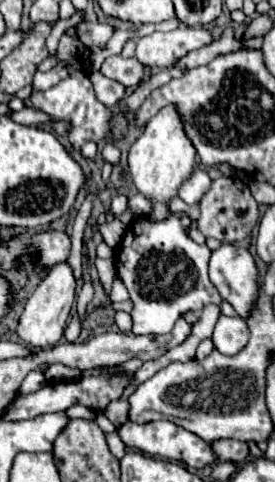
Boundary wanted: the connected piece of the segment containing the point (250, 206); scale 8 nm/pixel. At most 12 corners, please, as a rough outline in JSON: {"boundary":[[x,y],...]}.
{"boundary":[[238,177],[212,181],[200,201],[204,237],[238,243],[258,203]]}

